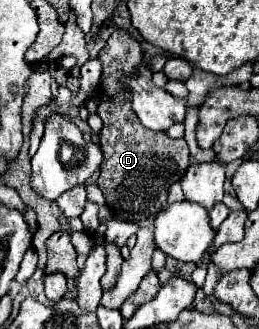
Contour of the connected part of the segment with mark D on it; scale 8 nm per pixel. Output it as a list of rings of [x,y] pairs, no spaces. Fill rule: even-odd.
[[[116,29],[98,59],[102,63],[102,81],[96,89],[96,97],[100,99],[96,113],[104,123],[100,131],[100,149],[104,159],[100,165],[98,187],[116,219],[140,223],[142,219],[156,217],[166,205],[170,185],[180,181],[188,169],[190,149],[186,139],[170,139],[166,133],[148,131],[140,125],[140,119],[132,109],[132,91],[126,81],[142,67],[144,51],[130,33]]]

